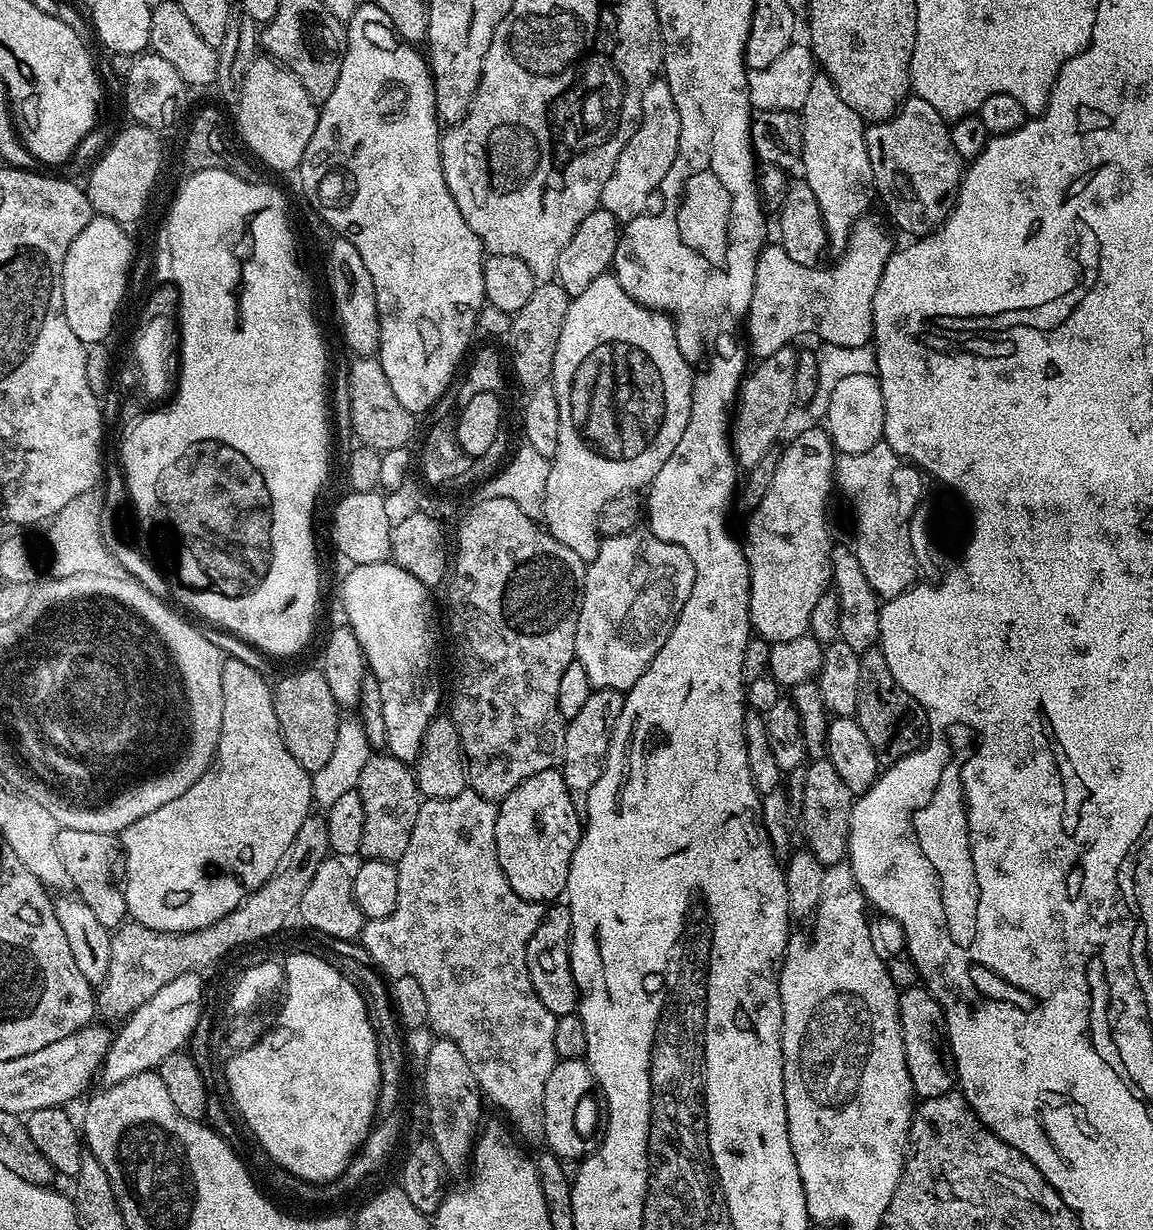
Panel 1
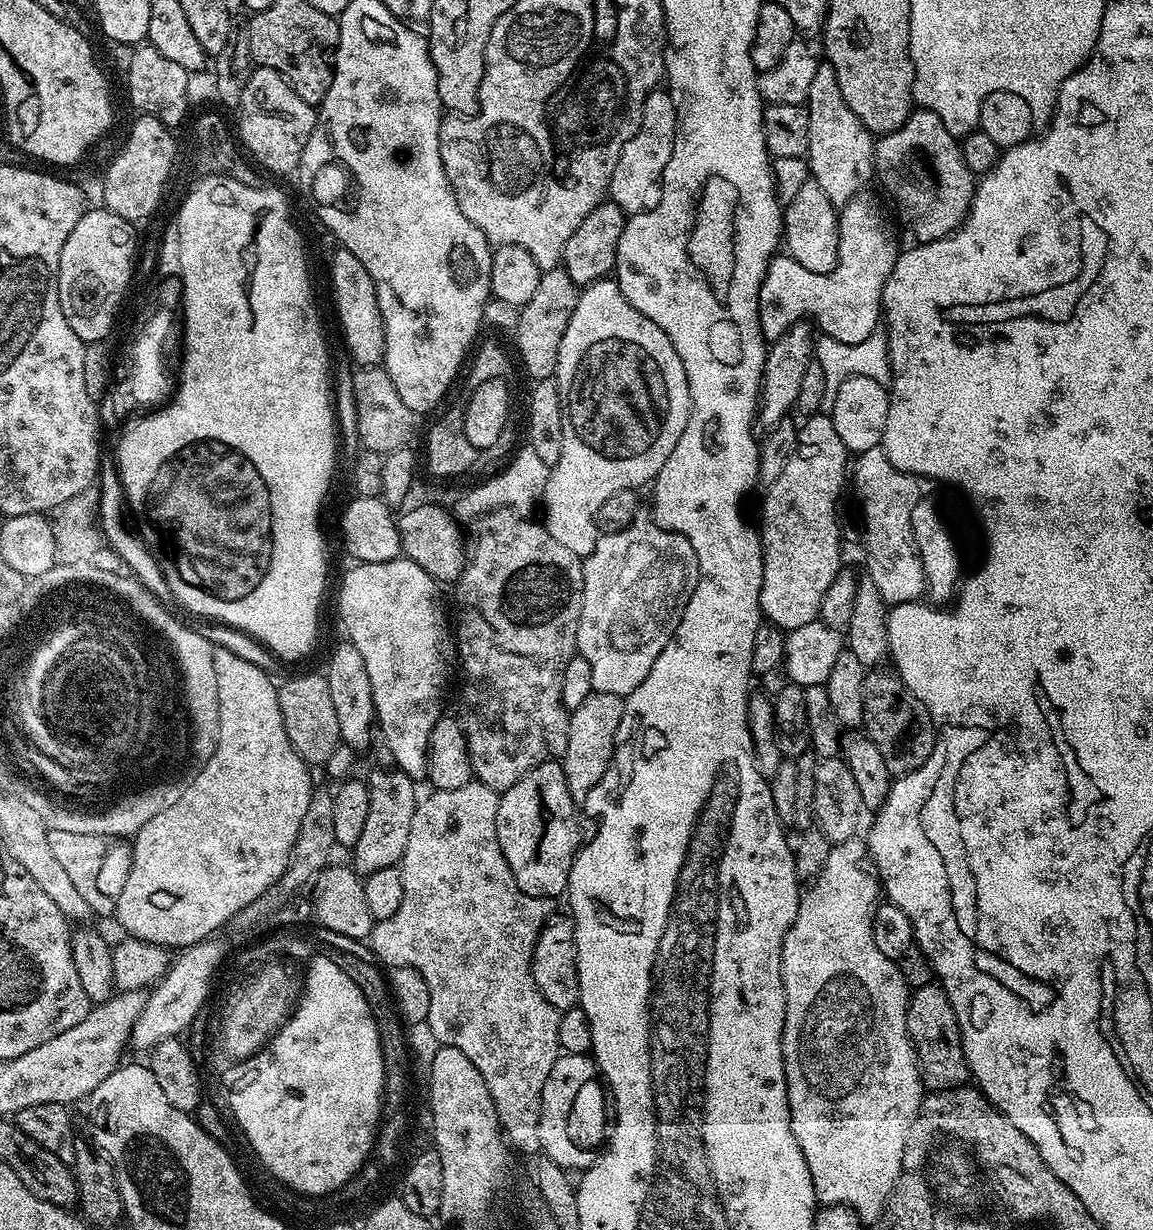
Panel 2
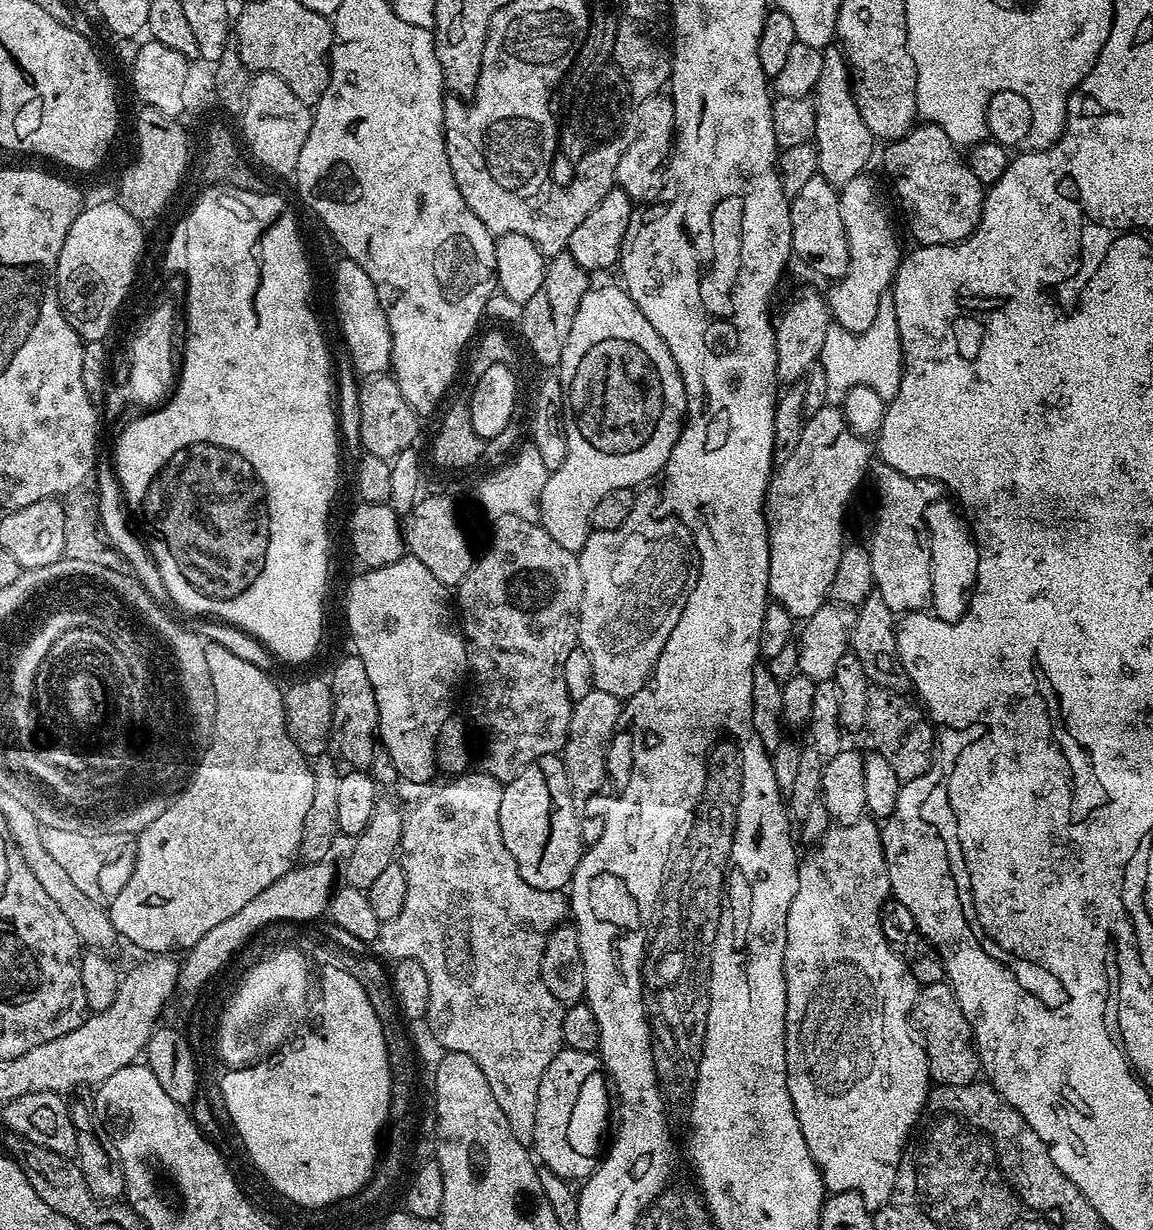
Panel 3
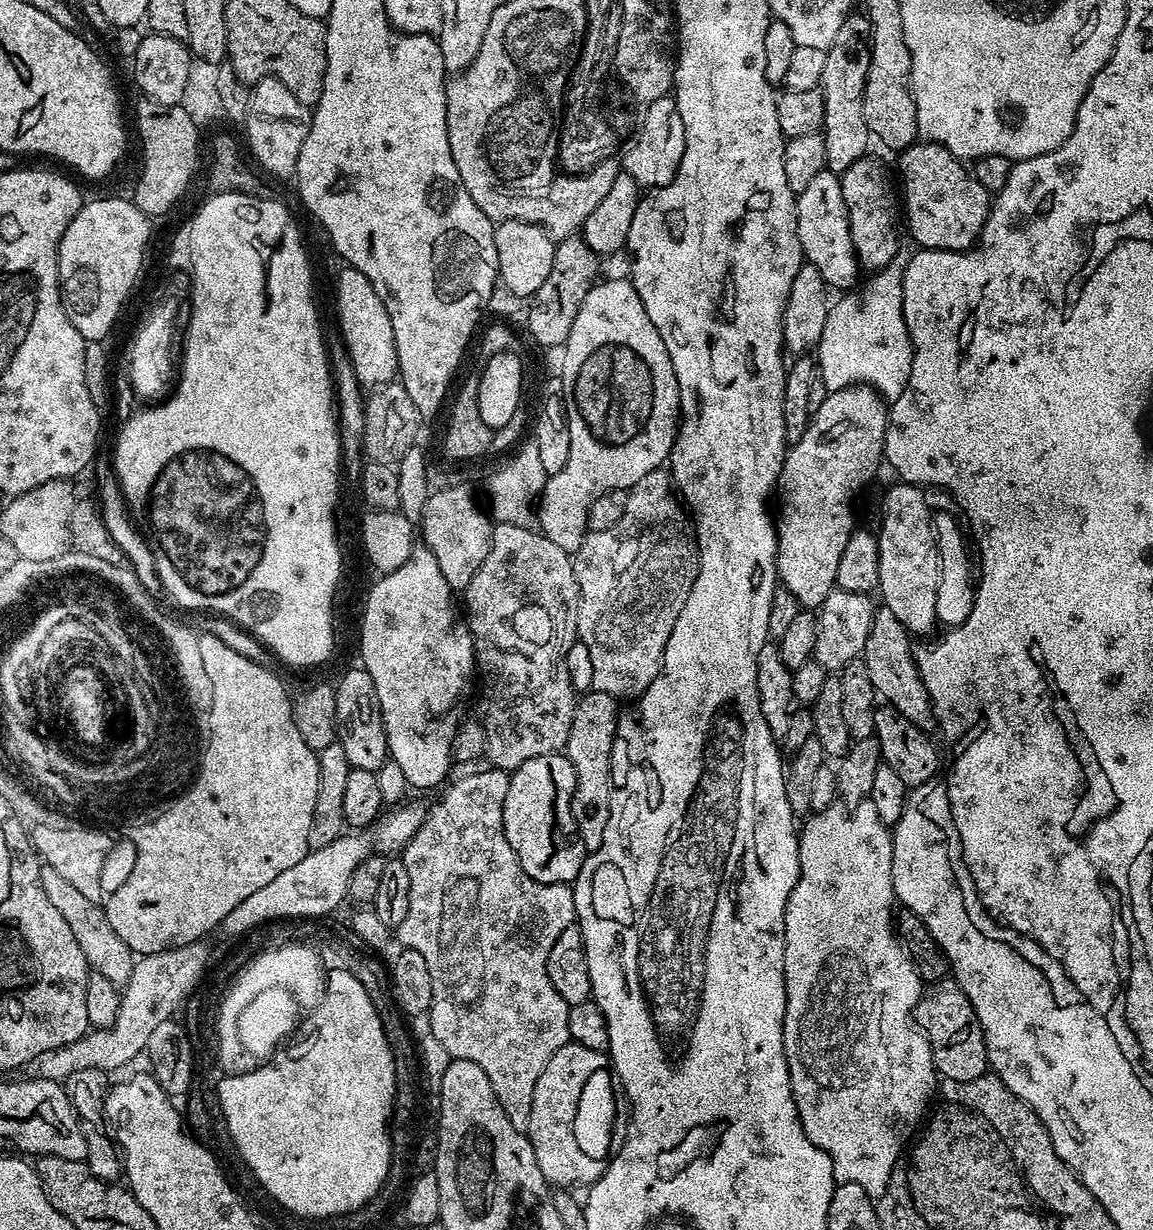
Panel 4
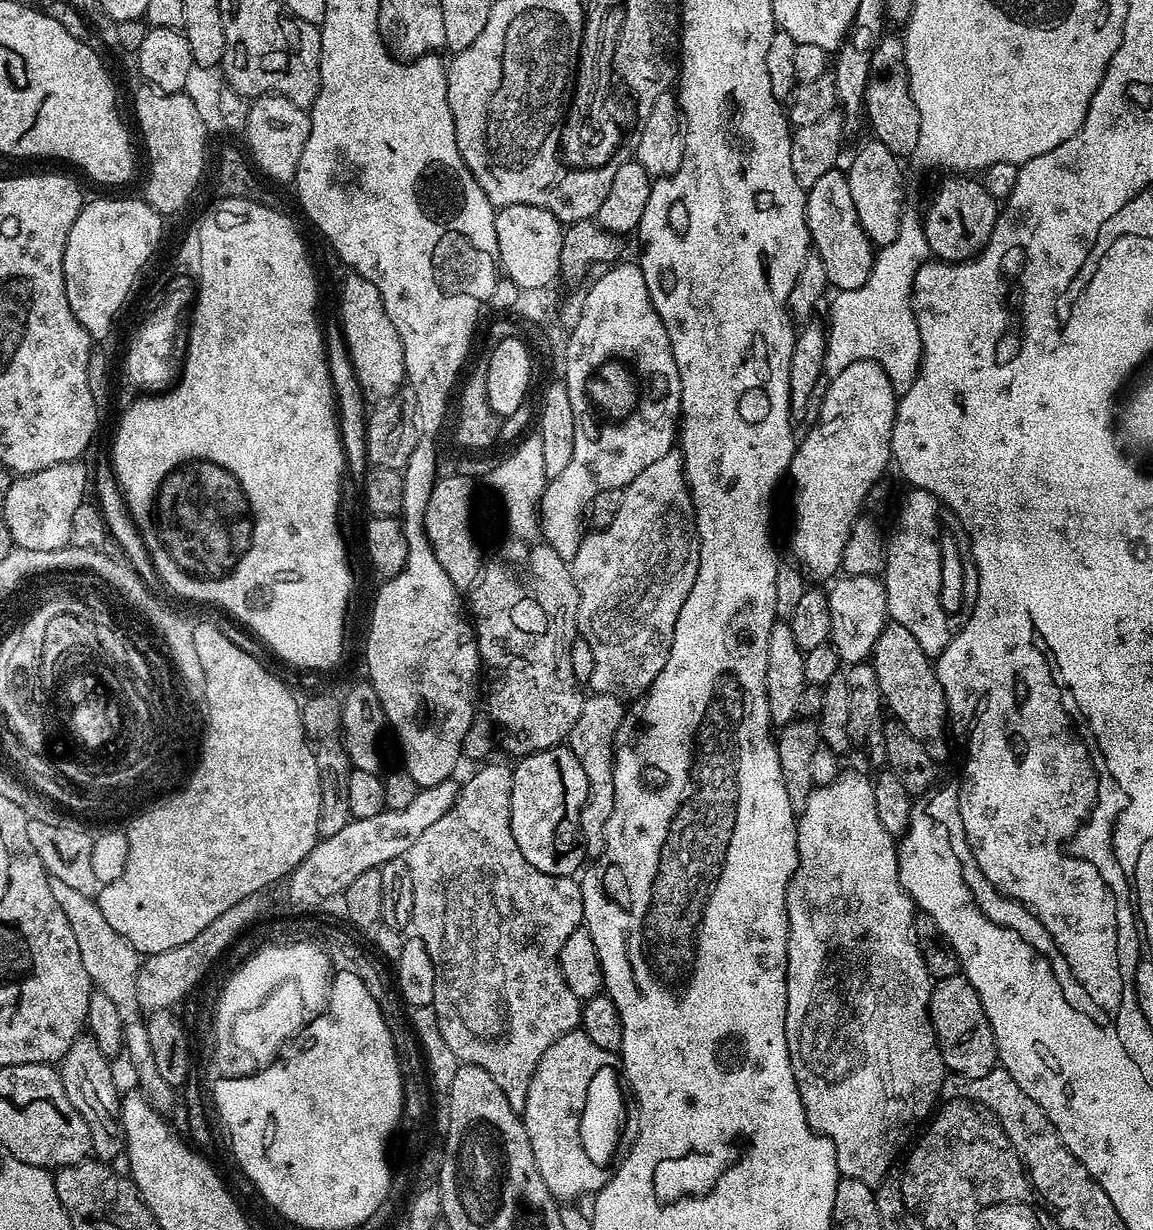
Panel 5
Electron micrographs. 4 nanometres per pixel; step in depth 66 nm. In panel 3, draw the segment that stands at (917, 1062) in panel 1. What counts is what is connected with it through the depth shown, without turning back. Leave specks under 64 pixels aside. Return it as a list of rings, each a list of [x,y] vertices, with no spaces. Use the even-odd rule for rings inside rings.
[[[941,982],[923,985],[916,993],[910,1023],[923,1043],[929,1077],[937,1085],[966,1086],[981,1075],[980,1056],[976,1053],[972,1038],[972,1024],[962,1006],[958,1006],[958,998],[951,984]]]

